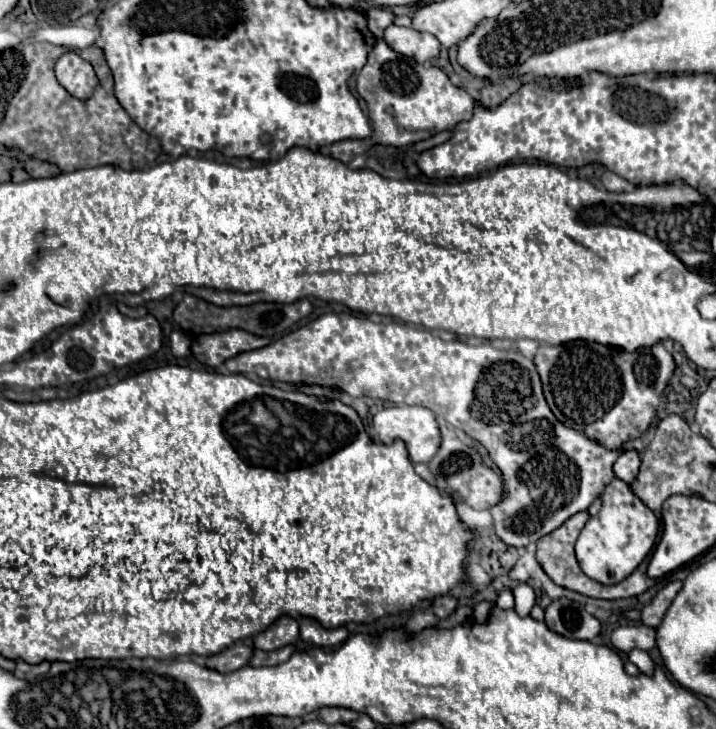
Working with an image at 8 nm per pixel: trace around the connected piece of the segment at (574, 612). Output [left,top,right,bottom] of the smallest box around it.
[546,597,600,641]

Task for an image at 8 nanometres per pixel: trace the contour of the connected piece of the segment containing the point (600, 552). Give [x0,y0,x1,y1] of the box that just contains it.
[576,479,660,585]

